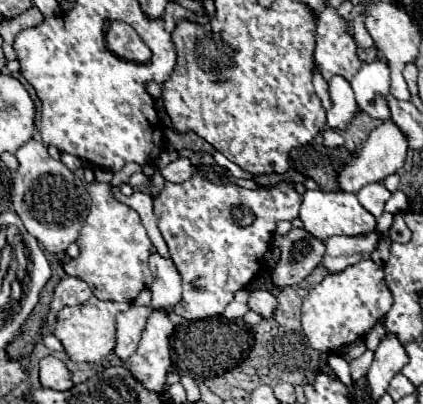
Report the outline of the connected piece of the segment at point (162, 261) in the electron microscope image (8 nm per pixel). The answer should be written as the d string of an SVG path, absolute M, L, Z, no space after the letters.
M151 247L149 253L149 269L153 277L151 307L163 307L167 313L171 313L173 305L181 301L181 275L175 263L165 255L159 255L155 247Z

